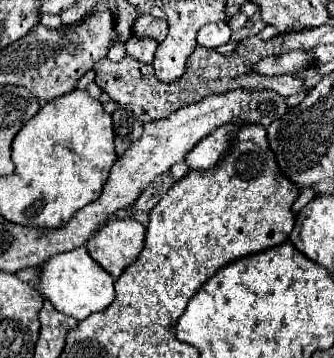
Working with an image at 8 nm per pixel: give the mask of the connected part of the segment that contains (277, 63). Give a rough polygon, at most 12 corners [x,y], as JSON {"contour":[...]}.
{"contour":[[311,52],[267,56],[253,64],[259,76],[295,74],[315,60]]}

